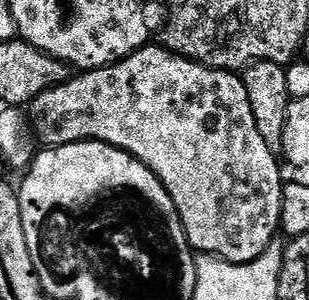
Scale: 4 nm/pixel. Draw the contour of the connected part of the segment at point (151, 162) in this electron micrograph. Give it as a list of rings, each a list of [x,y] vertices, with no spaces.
[[[144,46],[132,56],[126,56],[124,60],[118,60],[115,64],[110,64],[104,68],[80,71],[78,74],[72,75],[71,79],[61,86],[45,90],[29,105],[31,131],[35,133],[36,141],[40,145],[52,148],[59,148],[62,144],[80,144],[83,140],[99,140],[102,144],[120,148],[122,152],[128,152],[133,159],[141,161],[165,186],[169,198],[173,198],[173,206],[183,224],[187,243],[196,253],[205,256],[218,256],[219,259],[228,260],[234,264],[253,262],[261,254],[265,254],[265,250],[273,243],[280,231],[281,194],[285,183],[285,177],[279,173],[280,157],[258,134],[257,125],[253,120],[253,111],[249,106],[249,97],[242,79],[236,73],[222,68],[207,68],[204,64],[197,64],[194,60],[187,60],[184,56],[177,56],[174,52],[168,52],[162,46],[151,47]]]

